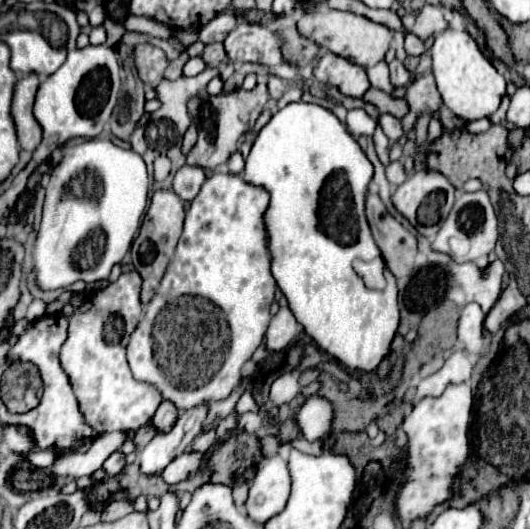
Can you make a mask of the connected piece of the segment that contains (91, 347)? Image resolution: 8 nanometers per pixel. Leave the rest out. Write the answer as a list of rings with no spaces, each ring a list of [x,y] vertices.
[[[135,270],[123,272],[107,288],[85,298],[77,314],[69,318],[69,338],[61,348],[61,366],[95,436],[113,430],[137,430],[153,418],[157,406],[163,402],[159,390],[153,384],[135,380],[127,364],[127,340],[135,332],[143,310],[139,290],[141,276]]]

